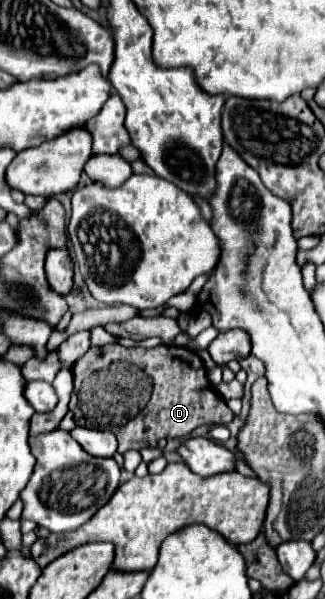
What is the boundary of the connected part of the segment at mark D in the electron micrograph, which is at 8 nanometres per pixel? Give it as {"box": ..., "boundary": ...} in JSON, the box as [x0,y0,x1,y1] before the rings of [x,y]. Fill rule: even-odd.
{"box":[78,345,234,453],"boundary":[[[104,345],[94,347],[96,363],[88,367],[94,369],[80,389],[80,405],[82,413],[78,417],[78,425],[94,427],[94,429],[110,429],[118,437],[118,451],[126,453],[130,449],[142,451],[144,447],[158,447],[158,441],[164,437],[188,437],[198,425],[228,425],[234,415],[228,409],[226,401],[210,387],[206,367],[202,359],[186,347],[154,347],[154,349],[136,349],[136,347],[120,347],[120,345]],[[130,371],[136,371],[140,379],[130,381]]]}

